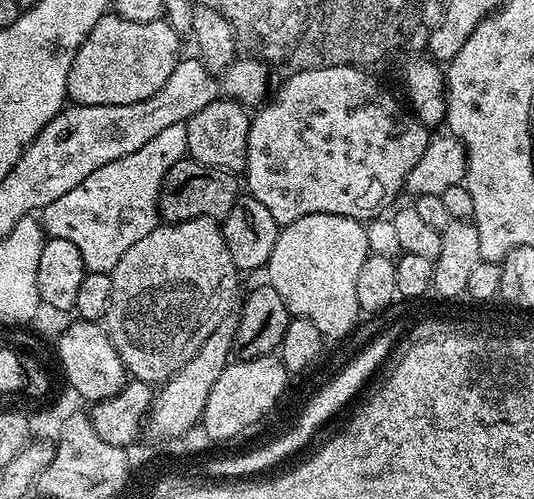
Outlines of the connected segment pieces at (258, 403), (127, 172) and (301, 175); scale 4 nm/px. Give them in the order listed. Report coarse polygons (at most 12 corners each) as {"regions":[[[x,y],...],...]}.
{"regions":[[[279,355],[237,359],[206,398],[209,441],[252,428],[288,388]],[[188,125],[98,166],[42,210],[88,272],[157,228]],[[293,71],[251,117],[280,226],[397,203],[429,129],[358,72]]]}

